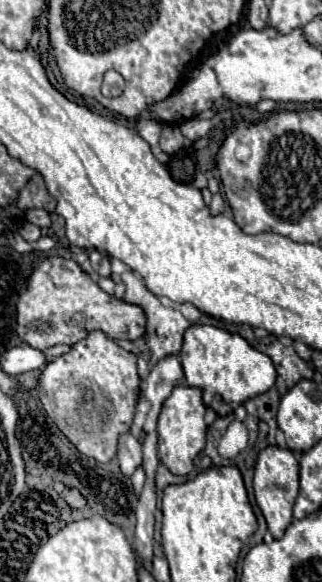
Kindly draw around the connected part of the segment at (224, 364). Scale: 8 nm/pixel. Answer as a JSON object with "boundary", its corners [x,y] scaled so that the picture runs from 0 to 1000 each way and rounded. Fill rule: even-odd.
{"boundary":[[[596,557],[578,567],[559,625],[571,632],[584,663],[615,663],[634,670],[627,677],[640,698],[658,694],[665,680],[683,680],[683,715],[720,708],[758,687],[839,670],[857,656],[851,625],[826,608],[789,601],[752,577],[720,577],[708,567],[665,564],[646,557]]]}

